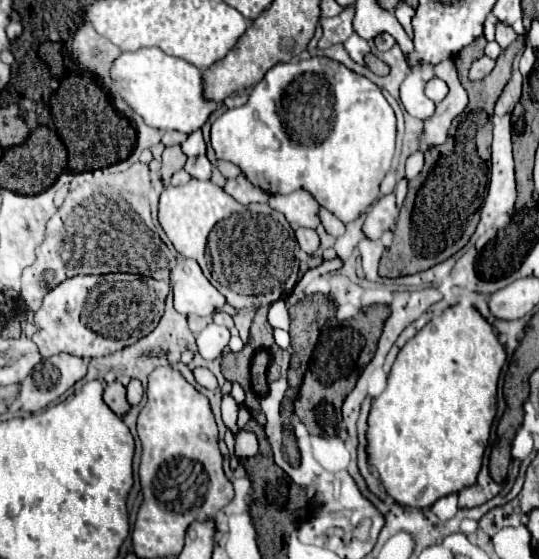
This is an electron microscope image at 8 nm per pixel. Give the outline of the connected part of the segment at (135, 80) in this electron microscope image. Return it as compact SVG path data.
M143 47L129 53L123 51L111 63L111 79L123 101L149 127L193 133L203 127L203 123L215 109L215 103L203 97L201 71L185 59L163 53L159 47Z

